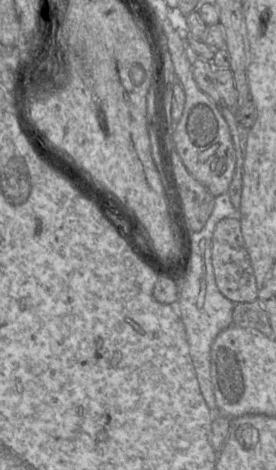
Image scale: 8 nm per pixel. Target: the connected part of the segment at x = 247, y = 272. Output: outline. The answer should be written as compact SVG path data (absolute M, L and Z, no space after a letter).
M227 217L219 221L212 236L212 265L219 291L235 303L258 300L256 277L250 262L241 232L238 217Z

